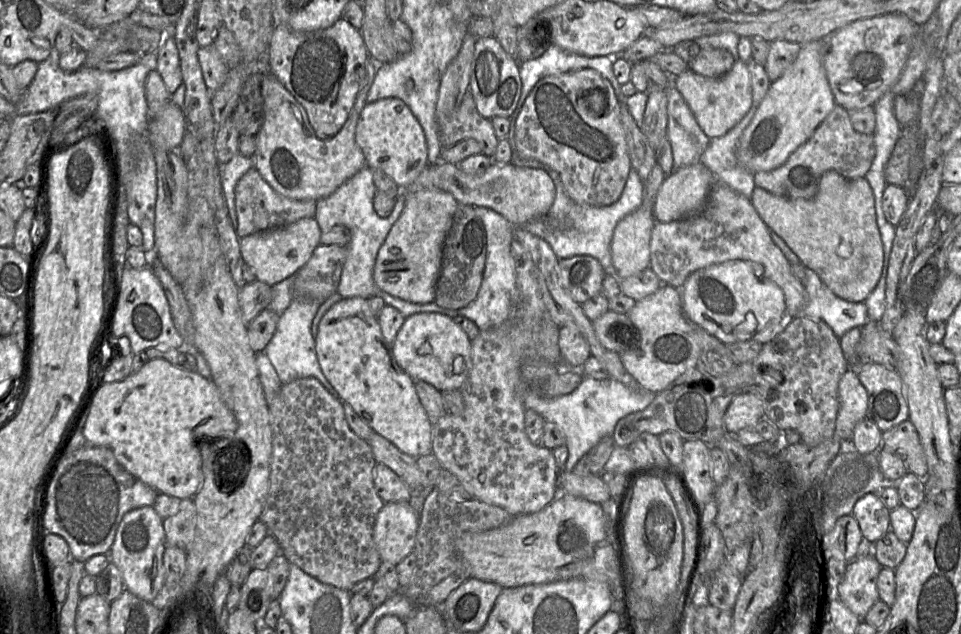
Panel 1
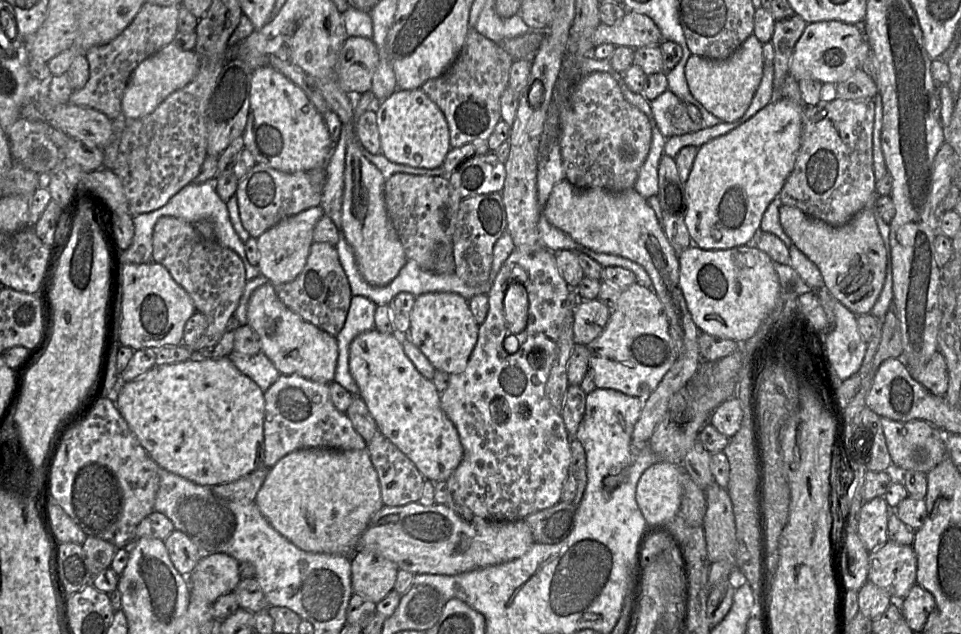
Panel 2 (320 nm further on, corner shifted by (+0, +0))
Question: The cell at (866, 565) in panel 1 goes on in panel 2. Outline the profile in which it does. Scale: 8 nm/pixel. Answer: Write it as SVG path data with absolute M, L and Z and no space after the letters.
M888 541L869 553L868 581L884 589L892 600L903 600L916 584L917 557L912 545Z

